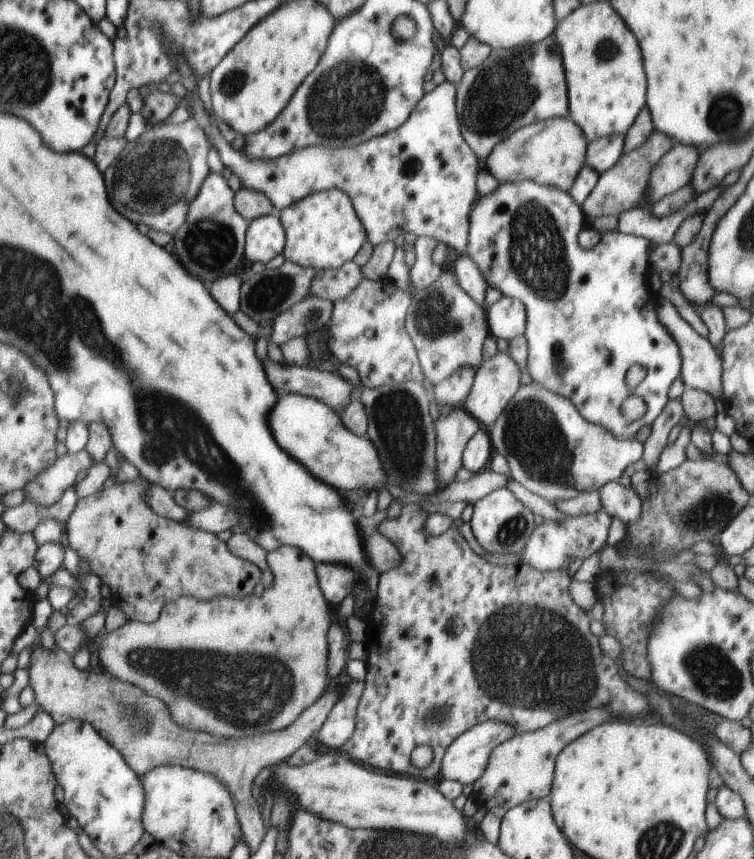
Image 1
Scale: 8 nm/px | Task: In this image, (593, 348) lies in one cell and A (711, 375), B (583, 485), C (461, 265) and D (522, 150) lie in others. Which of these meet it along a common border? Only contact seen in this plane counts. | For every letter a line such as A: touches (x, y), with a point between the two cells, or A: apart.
A: touches (670, 333)
B: touches (581, 413)
C: touches (477, 267)
D: touches (536, 182)

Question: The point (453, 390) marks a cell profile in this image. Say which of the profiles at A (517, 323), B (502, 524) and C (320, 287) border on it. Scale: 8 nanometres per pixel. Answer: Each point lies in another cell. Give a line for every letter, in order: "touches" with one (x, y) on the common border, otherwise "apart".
A: apart
B: apart
C: apart

